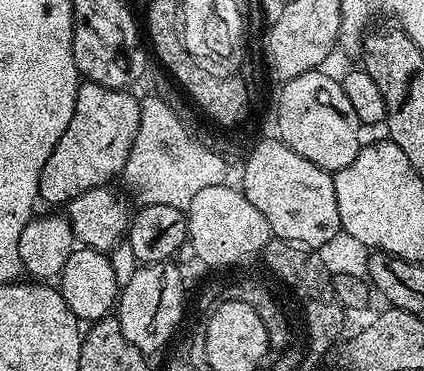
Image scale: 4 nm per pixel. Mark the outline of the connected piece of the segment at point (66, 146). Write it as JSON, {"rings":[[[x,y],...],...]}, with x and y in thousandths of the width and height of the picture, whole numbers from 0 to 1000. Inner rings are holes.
{"rings":[[[196,218],[186,229],[170,323],[160,323],[160,345],[151,345],[151,367],[142,367],[123,420],[113,420],[94,464],[90,531],[101,547],[108,542],[160,550],[179,528],[229,501],[267,493],[267,480],[276,482],[285,472],[302,431],[302,410],[311,410],[311,377],[321,377],[321,356],[330,345],[335,278],[323,261],[316,267],[311,256],[307,243],[245,237],[224,221]]]}

